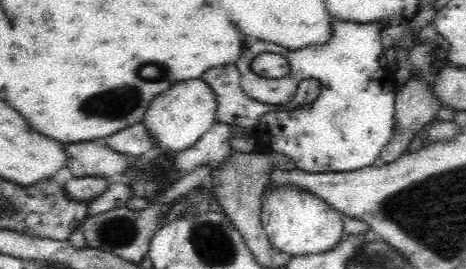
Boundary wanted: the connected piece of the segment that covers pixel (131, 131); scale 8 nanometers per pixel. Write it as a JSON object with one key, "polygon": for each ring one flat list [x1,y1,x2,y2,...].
{"polygon":[[143,122,131,124,115,132,104,138,103,142,112,150,125,155,140,156,147,150,157,150,153,136,148,134]]}

